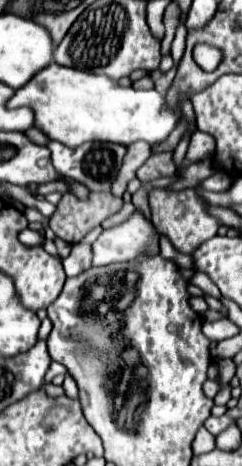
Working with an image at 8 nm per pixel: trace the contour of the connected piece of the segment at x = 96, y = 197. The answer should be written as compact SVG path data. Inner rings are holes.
M66 192L56 208L56 214L50 218L50 228L58 238L68 244L76 244L104 218L118 212L120 206L122 198L112 194L90 192L86 200L80 200L78 196Z

